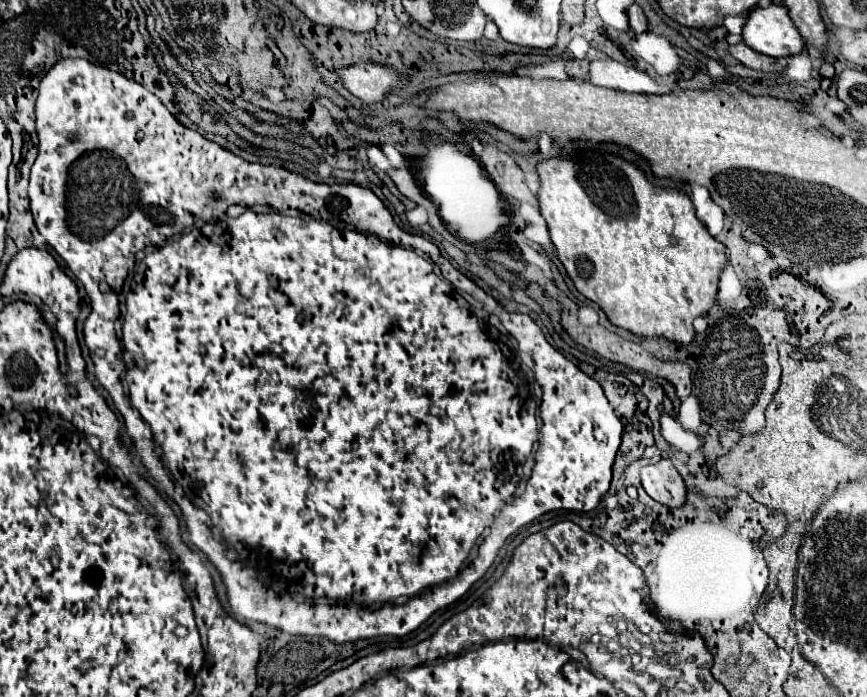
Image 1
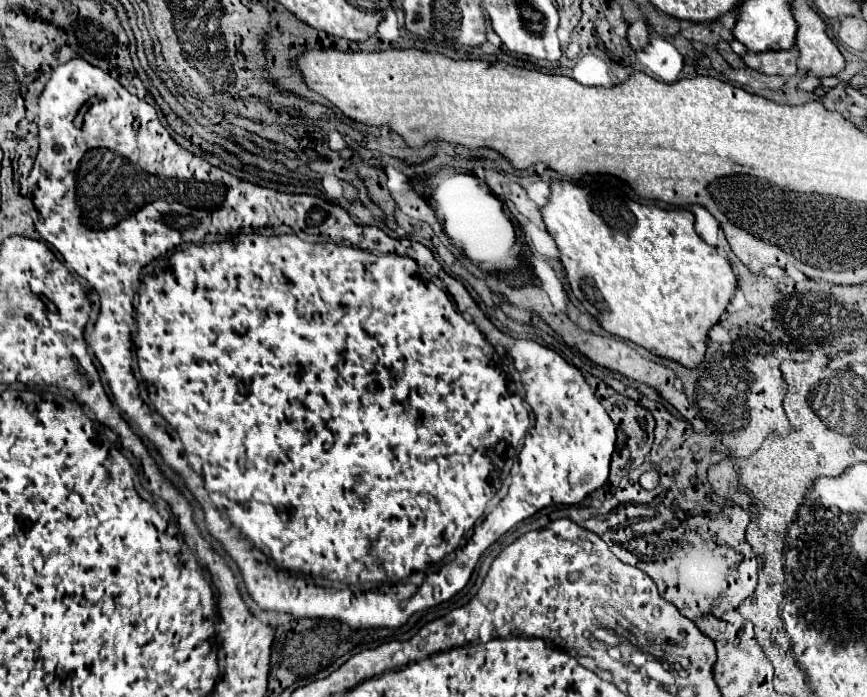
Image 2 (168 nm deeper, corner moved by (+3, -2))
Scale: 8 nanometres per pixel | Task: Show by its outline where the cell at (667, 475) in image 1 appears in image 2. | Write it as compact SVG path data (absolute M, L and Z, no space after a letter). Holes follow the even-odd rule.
M654 469L642 473L642 477L640 477L640 485L642 485L646 491L652 491L654 487L658 487L658 483L660 483L660 473L654 471Z

